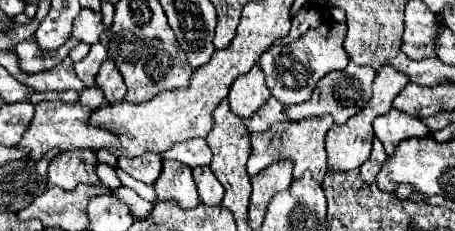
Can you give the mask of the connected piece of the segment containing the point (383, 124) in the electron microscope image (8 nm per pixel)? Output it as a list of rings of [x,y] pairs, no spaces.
[[[392,108],[388,114],[378,116],[374,120],[374,134],[384,144],[386,154],[392,156],[402,140],[412,138],[412,136],[416,136],[416,138],[428,136],[430,130],[428,130],[428,126],[422,124],[422,120],[408,118],[408,114],[402,114],[400,110]]]

